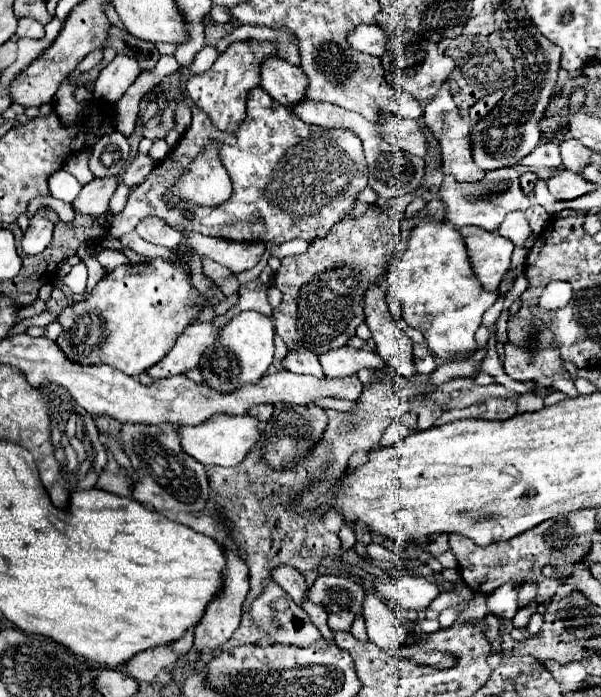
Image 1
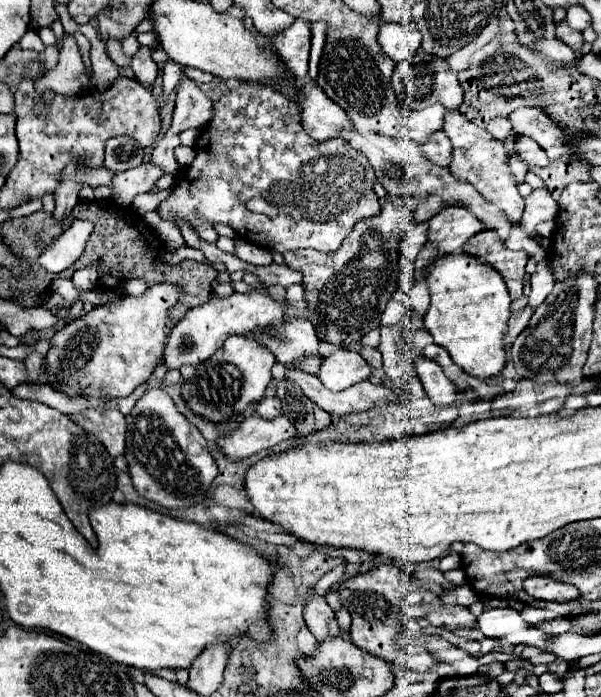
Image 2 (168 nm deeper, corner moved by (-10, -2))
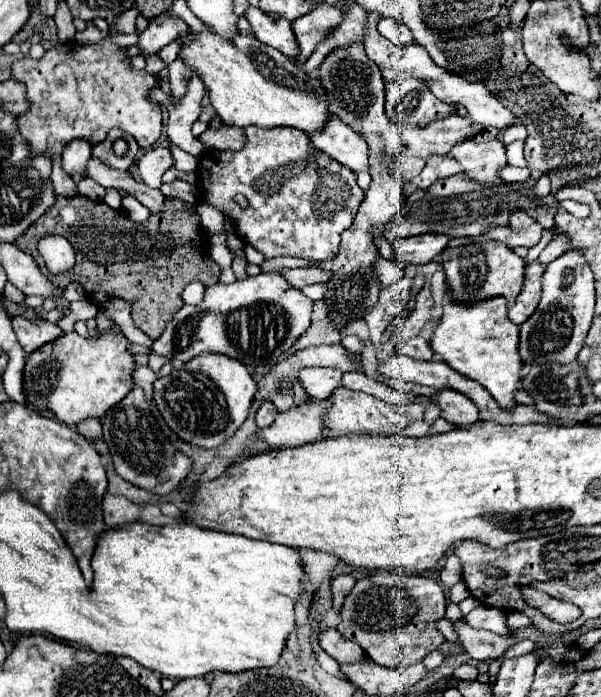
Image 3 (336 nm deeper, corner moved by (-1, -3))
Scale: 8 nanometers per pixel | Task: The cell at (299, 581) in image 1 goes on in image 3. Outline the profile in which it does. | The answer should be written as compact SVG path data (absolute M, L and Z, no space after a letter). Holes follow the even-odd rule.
M322 629L318 635L318 643L338 663L354 663L364 657L362 649L354 641L342 639L342 635L336 629Z

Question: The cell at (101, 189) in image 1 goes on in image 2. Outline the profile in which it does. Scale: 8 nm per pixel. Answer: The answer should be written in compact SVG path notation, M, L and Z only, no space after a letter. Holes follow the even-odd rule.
M145 162L127 172L119 172L111 184L111 198L119 206L131 206L135 194L149 192L165 172L153 162Z

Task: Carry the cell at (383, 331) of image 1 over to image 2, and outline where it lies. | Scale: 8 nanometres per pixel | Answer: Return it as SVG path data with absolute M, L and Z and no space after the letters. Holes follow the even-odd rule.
M415 356L415 366L417 366L423 388L435 406L447 408L455 404L457 388L447 380L447 376L443 374L437 362L427 360L425 356Z

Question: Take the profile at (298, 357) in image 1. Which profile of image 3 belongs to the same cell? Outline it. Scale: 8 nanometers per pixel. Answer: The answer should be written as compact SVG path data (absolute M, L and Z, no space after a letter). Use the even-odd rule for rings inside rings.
M260 273L230 285L208 287L200 305L184 305L174 313L164 333L154 341L152 351L186 363L202 353L224 353L246 365L258 367L274 363L278 355L310 327L312 301L290 287L278 273Z

